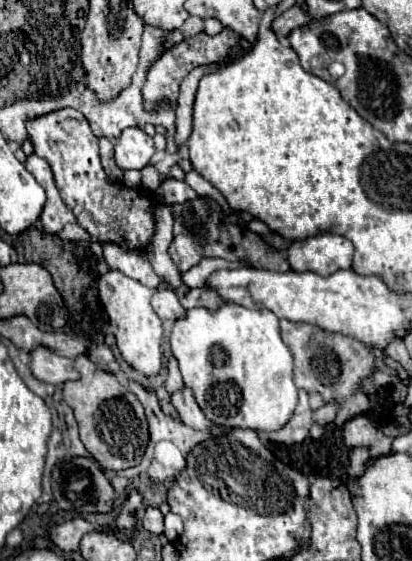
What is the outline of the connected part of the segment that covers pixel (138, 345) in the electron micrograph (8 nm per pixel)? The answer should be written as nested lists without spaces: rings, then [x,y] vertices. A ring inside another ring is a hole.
[[[109,271],[109,275],[101,275],[97,281],[99,289],[99,299],[109,315],[109,323],[113,329],[113,335],[117,339],[117,349],[121,353],[121,359],[135,371],[147,375],[147,377],[157,377],[161,367],[163,367],[163,353],[161,353],[161,319],[151,313],[151,295],[158,291],[169,289],[172,286],[166,282],[161,282],[156,289],[149,289],[143,283],[119,273],[119,271]]]

